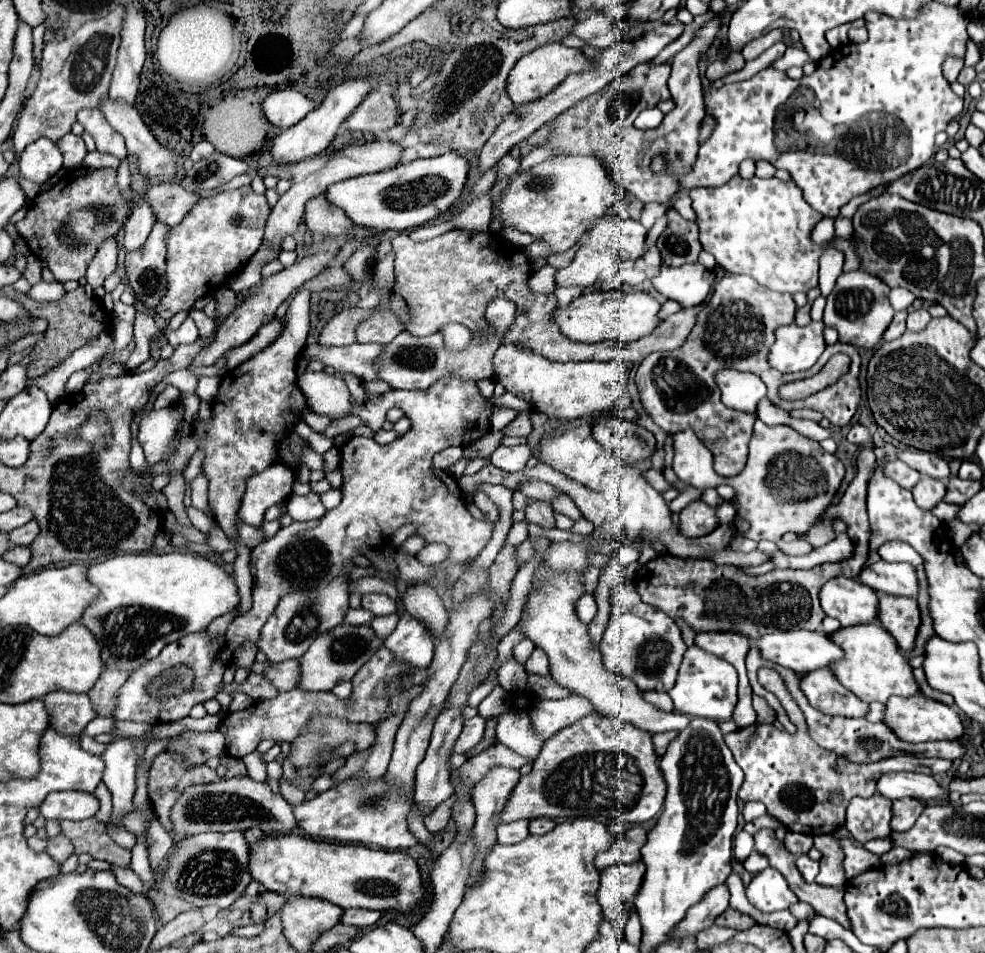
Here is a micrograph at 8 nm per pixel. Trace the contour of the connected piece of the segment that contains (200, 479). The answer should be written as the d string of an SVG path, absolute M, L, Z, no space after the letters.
M200 474L192 480L194 486L194 508L210 514L210 506L208 506L208 480Z

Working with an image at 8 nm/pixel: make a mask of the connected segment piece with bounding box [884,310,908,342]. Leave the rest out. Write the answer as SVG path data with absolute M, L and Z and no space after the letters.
M900 310L894 314L894 320L892 324L888 326L888 330L884 332L884 342L890 342L890 340L896 340L900 338L904 332L906 332L906 316L908 312L906 310Z

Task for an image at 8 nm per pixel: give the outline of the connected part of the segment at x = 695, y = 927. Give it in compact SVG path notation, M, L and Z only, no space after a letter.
M724 884L714 886L700 904L696 904L688 910L686 918L678 926L678 934L682 934L682 936L694 934L696 936L700 930L712 926L716 916L728 908L728 898L730 898L730 894Z

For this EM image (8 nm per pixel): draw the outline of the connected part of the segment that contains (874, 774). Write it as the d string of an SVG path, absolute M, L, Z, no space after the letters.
M760 668L758 680L766 690L778 696L790 720L796 722L798 732L790 734L790 732L780 732L768 724L752 724L732 734L726 734L724 740L732 750L738 766L744 770L744 782L740 786L738 798L744 802L748 800L762 802L768 814L774 816L780 824L784 824L792 832L810 834L810 836L836 832L844 824L846 806L850 804L850 798L854 796L868 798L876 794L876 780L884 772L908 770L908 772L922 772L922 774L942 774L948 772L954 764L952 760L944 760L944 758L918 758L918 756L898 756L874 764L854 764L848 758L836 756L826 748L818 748L810 740L802 712L786 692L782 678L774 670Z

